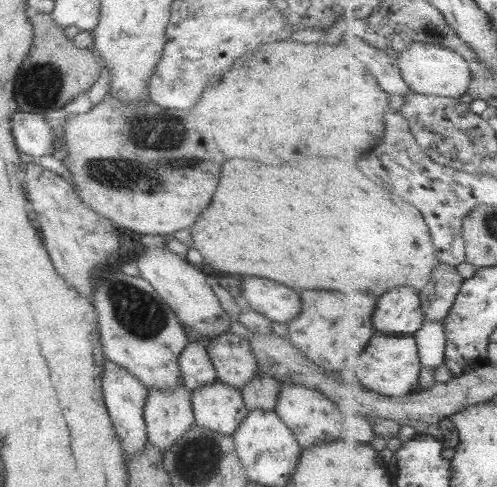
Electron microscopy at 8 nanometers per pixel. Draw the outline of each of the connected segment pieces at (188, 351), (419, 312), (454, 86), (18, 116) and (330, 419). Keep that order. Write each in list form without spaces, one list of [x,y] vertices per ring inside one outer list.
[[[189,341],[185,345],[178,356],[177,364],[183,386],[189,391],[216,380],[216,372],[206,353],[206,347],[199,341]]]
[[[399,286],[385,292],[377,302],[373,324],[376,333],[414,336],[425,324],[420,291],[413,286]]]
[[[414,41],[410,48],[400,55],[398,61],[402,74],[404,74],[405,83],[413,93],[459,99],[463,94],[468,93],[473,83],[469,61],[465,60],[460,53],[440,45]]]
[[[16,111],[10,118],[11,137],[19,152],[29,154],[37,159],[40,156],[47,156],[53,153],[53,136],[51,127],[43,120],[43,114],[34,114],[29,112]]]
[[[280,382],[279,394],[273,412],[281,418],[285,426],[291,430],[301,449],[329,440],[339,440],[341,412],[338,406],[331,402],[322,392],[301,384]]]

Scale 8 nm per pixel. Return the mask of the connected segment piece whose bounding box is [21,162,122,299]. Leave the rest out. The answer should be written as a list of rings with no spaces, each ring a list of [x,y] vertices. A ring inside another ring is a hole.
[[[37,162],[24,163],[21,172],[25,187],[25,199],[39,222],[38,232],[47,249],[53,268],[69,282],[82,297],[91,299],[93,286],[91,274],[97,264],[103,264],[119,248],[122,230],[109,219],[97,214],[81,202],[78,194],[53,171],[49,172]]]

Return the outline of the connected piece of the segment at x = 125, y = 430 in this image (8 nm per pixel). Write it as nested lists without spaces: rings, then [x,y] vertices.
[[[103,360],[103,372],[101,374],[101,394],[111,419],[113,428],[120,439],[120,446],[125,453],[125,458],[139,456],[145,442],[148,442],[143,420],[143,404],[147,398],[148,390],[145,384],[141,384],[135,376],[131,376],[125,368],[117,366],[111,360]]]

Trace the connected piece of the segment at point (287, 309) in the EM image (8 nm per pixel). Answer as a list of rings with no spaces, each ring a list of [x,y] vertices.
[[[243,276],[239,301],[267,321],[288,324],[301,309],[299,292],[274,280]]]

